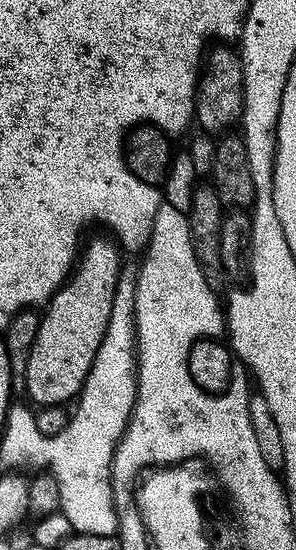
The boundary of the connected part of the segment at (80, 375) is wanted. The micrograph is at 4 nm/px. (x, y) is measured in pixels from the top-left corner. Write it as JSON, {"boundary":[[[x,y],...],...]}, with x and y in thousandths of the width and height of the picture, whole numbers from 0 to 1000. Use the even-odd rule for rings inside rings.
{"boundary":[[[321,429],[297,444],[291,438],[277,445],[274,464],[240,500],[230,502],[223,516],[176,535],[172,544],[142,562],[125,615],[115,616],[98,640],[88,707],[88,718],[108,720],[132,738],[213,738],[264,722],[284,695],[294,693],[301,673],[328,651],[328,636],[341,636],[341,615],[355,615],[355,600],[378,595],[375,565],[389,560],[389,529],[402,524],[409,451],[385,435],[351,429]]]}

